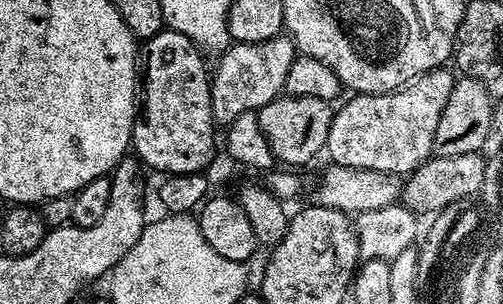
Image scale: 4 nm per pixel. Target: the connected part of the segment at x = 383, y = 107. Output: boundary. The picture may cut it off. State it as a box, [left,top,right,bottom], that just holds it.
[326,67,454,175]

